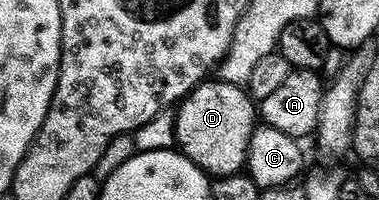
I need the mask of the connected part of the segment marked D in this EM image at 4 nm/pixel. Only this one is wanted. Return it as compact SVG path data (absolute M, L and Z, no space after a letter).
M207 78L197 84L177 105L174 117L174 143L203 172L211 177L237 176L246 167L248 142L256 127L256 101L241 84L221 78Z

